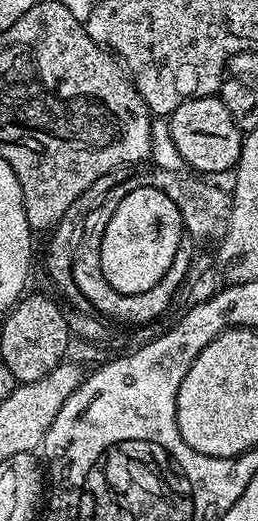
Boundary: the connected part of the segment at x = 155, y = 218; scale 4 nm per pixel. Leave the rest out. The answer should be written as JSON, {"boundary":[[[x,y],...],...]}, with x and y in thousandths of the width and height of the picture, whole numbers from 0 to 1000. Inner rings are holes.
{"boundary":[[[605,355],[523,363],[469,386],[453,405],[422,422],[407,438],[407,451],[391,468],[391,518],[438,555],[477,564],[547,564],[609,547],[624,532],[640,530],[655,509],[671,507],[674,488],[686,486],[690,466],[717,453],[709,418],[678,392],[674,372],[628,367]]]}

